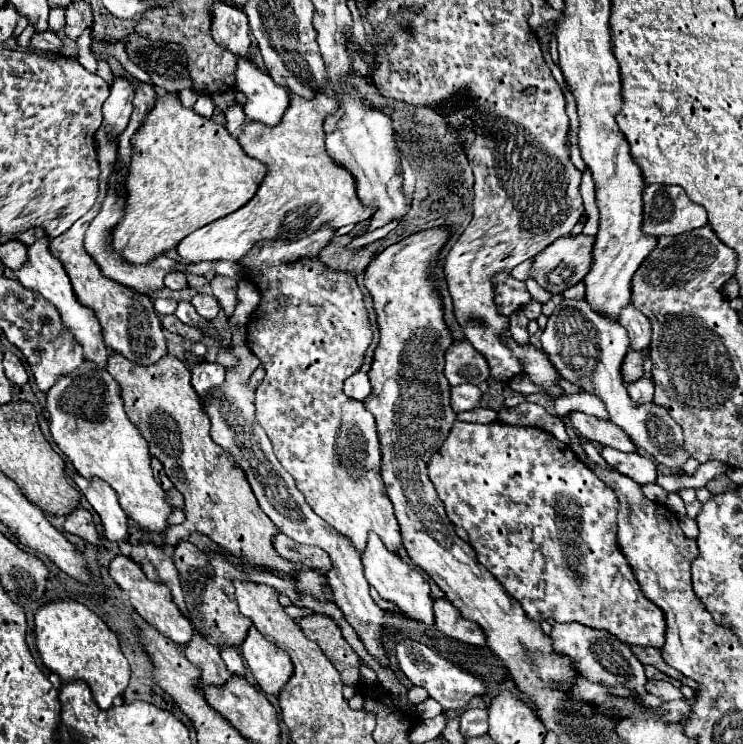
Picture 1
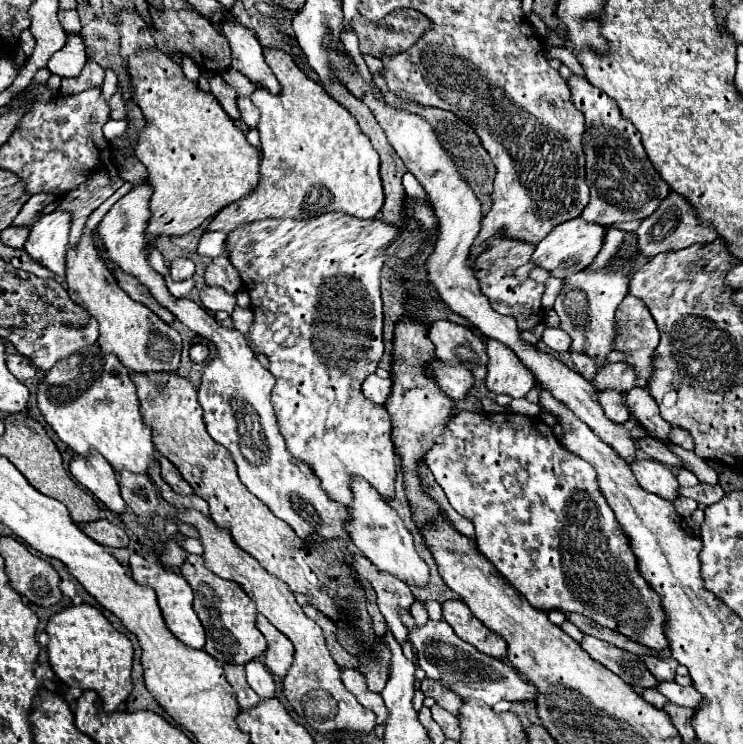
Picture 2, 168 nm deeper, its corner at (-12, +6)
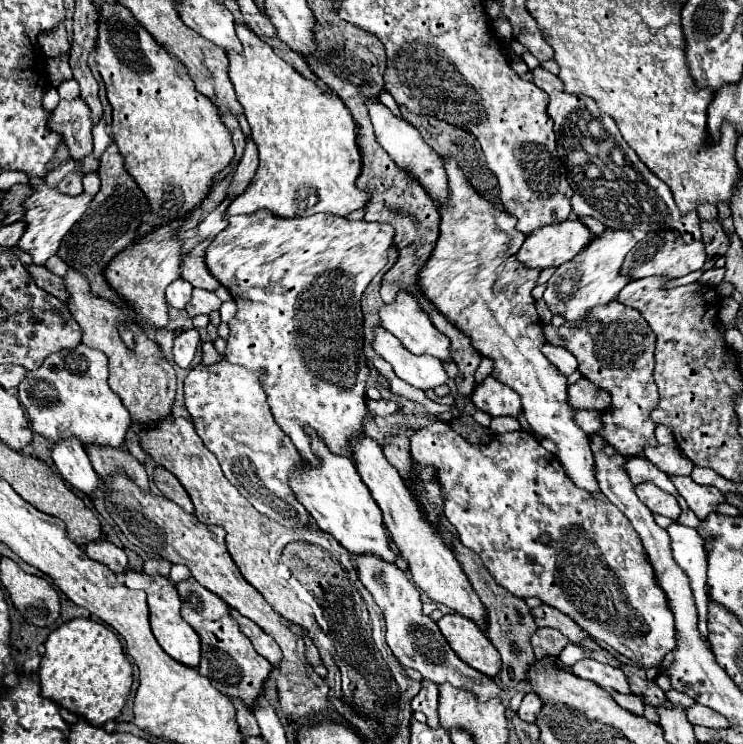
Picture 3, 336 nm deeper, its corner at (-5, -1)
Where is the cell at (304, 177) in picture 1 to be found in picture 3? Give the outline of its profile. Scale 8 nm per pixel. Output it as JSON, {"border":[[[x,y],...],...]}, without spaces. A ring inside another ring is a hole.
{"border":[[[237,23],[237,35],[243,43],[243,53],[227,53],[229,79],[251,125],[251,135],[259,147],[259,167],[247,189],[227,207],[227,217],[255,213],[259,209],[267,209],[283,219],[307,217],[321,211],[345,217],[357,209],[365,209],[371,199],[371,191],[363,191],[357,187],[357,177],[363,169],[363,155],[357,145],[355,121],[345,103],[339,97],[323,93],[313,81],[301,77],[289,63],[277,57],[273,49],[263,43],[247,25]]]}

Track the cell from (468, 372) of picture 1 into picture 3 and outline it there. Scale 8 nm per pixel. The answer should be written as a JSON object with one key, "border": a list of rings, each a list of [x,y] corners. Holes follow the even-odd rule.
{"border":[[[399,293],[393,305],[383,305],[379,309],[381,325],[393,333],[411,353],[415,355],[433,355],[441,361],[453,363],[451,357],[451,341],[439,333],[429,317],[417,311],[417,301],[407,295]]]}

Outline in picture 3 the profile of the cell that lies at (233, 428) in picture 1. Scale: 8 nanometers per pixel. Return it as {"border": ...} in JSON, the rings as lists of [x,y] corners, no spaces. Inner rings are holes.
{"border":[[[217,337],[213,345],[221,351],[221,363],[215,363],[213,367],[197,365],[185,379],[185,405],[197,435],[217,457],[225,477],[259,513],[287,529],[311,525],[309,511],[297,501],[289,487],[293,471],[301,465],[301,455],[281,427],[277,427],[257,375],[245,367],[231,365],[225,359],[225,339]]]}

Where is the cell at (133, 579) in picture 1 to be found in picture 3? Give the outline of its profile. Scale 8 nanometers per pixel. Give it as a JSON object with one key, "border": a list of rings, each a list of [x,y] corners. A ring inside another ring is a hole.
{"border":[[[127,571],[125,573],[125,585],[129,589],[143,589],[147,593],[147,603],[149,603],[149,611],[151,611],[151,629],[153,629],[155,639],[163,647],[163,651],[167,655],[171,655],[173,659],[177,659],[179,663],[183,663],[183,665],[197,667],[199,665],[201,643],[199,643],[199,637],[195,635],[193,627],[189,627],[189,623],[185,623],[181,619],[181,613],[179,613],[181,599],[179,599],[179,593],[177,593],[175,585],[167,577],[147,575],[147,573],[141,573],[141,571]]]}

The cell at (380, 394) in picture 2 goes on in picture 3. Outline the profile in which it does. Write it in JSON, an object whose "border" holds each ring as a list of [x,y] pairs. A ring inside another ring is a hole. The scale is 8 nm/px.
{"border":[[[367,399],[367,409],[371,415],[389,415],[393,411],[397,411],[397,405],[393,401],[385,401],[385,399]]]}

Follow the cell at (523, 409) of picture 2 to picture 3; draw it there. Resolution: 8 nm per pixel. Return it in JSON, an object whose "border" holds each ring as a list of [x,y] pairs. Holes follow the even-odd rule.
{"border":[[[493,417],[489,429],[493,433],[505,433],[505,431],[517,431],[521,429],[521,423],[515,417]]]}

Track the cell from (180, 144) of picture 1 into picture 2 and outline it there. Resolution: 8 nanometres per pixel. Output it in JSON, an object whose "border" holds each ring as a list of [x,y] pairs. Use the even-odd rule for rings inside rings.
{"border":[[[156,46],[142,50],[140,54],[130,54],[126,60],[126,72],[130,76],[132,102],[144,114],[144,126],[138,134],[134,154],[148,170],[148,182],[154,188],[150,198],[150,220],[146,234],[148,236],[180,236],[198,228],[204,220],[216,216],[230,202],[248,196],[260,176],[260,154],[254,146],[248,144],[246,136],[222,110],[218,100],[204,92],[198,84],[190,82],[182,68]]]}

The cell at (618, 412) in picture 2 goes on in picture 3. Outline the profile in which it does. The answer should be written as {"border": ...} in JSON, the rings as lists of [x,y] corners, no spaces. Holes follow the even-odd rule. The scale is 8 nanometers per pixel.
{"border":[[[578,410],[574,419],[583,431],[587,433],[597,433],[601,431],[601,411],[597,410]]]}

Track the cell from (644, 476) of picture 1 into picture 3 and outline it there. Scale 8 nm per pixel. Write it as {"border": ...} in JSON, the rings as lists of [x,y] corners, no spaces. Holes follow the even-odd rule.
{"border":[[[645,481],[645,483],[639,483],[635,487],[635,493],[637,497],[653,511],[653,513],[659,513],[659,515],[665,515],[665,517],[671,517],[677,521],[677,517],[681,515],[681,507],[677,503],[677,499],[669,493],[665,493],[663,489],[659,489],[655,483],[651,481]]]}

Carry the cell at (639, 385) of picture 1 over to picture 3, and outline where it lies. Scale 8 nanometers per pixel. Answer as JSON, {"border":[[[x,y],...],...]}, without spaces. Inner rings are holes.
{"border":[[[675,445],[645,447],[645,457],[667,475],[691,475],[693,463]]]}

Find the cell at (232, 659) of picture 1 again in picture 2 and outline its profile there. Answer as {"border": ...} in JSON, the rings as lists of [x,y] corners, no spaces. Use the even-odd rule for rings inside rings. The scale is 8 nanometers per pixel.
{"border":[[[252,660],[252,662],[246,664],[246,676],[248,676],[250,688],[262,700],[268,700],[268,698],[274,696],[274,678],[260,660]]]}

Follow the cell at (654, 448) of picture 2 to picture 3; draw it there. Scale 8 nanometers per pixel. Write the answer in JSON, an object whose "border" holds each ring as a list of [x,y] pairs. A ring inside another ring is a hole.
{"border":[[[669,475],[671,483],[679,489],[679,495],[683,495],[683,499],[687,501],[689,509],[699,517],[705,519],[709,513],[715,511],[715,505],[725,501],[725,497],[721,495],[719,489],[709,487],[709,485],[699,485],[695,483],[691,477],[681,477],[681,475]]]}

